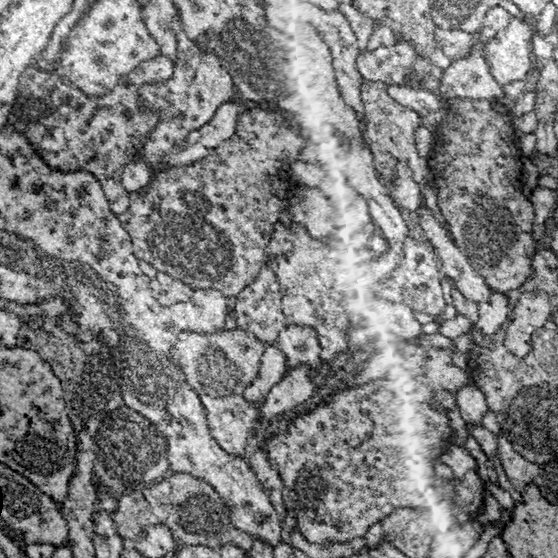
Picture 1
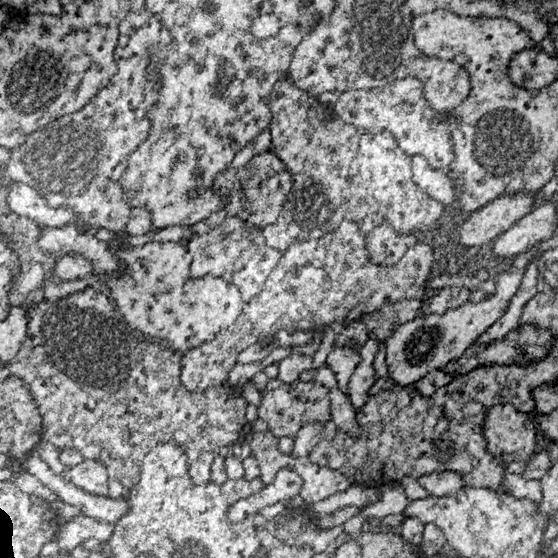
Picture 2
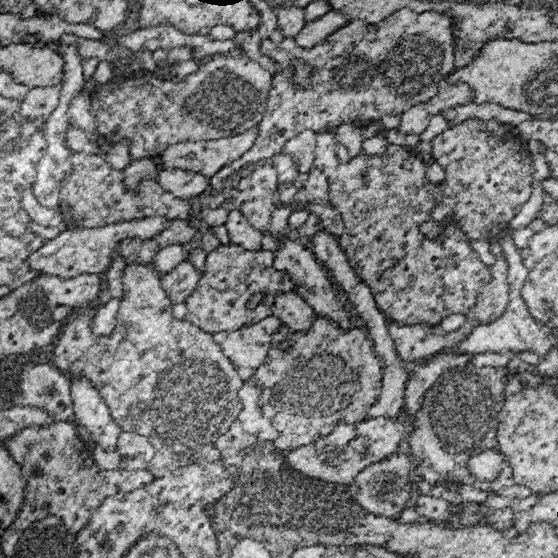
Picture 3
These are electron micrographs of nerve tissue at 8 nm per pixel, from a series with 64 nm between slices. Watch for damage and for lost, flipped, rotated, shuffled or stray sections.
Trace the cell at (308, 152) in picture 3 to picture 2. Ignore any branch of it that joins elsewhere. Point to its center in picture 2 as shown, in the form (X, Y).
(250, 465)

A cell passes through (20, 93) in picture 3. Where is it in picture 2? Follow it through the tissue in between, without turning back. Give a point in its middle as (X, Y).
(557, 426)

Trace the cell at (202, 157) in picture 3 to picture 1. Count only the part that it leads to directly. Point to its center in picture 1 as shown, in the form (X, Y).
(457, 268)

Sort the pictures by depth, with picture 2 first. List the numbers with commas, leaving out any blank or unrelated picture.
2, 1, 3

